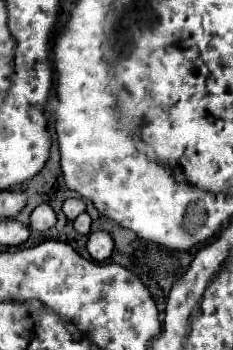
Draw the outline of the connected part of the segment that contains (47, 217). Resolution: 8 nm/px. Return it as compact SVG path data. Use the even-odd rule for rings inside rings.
M40 204L30 214L30 228L44 232L56 224L56 214L48 204Z

